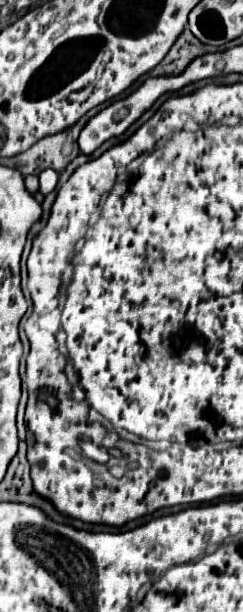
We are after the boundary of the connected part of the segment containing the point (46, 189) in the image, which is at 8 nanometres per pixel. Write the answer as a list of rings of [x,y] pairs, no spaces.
[[[46,169],[46,171],[42,171],[42,173],[40,173],[40,193],[48,195],[50,191],[53,191],[56,188],[58,179],[59,174],[53,169]]]

